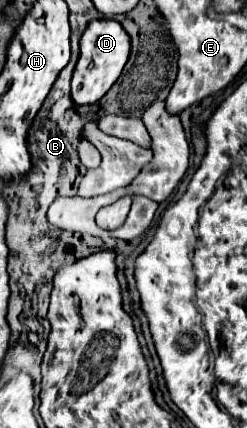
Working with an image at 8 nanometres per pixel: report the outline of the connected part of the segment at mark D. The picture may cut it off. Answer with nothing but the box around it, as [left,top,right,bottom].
[71,20,129,106]

